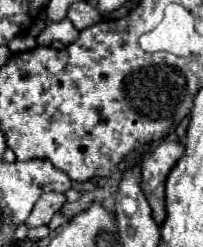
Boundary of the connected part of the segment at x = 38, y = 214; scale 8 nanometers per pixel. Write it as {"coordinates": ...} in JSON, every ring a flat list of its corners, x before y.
{"coordinates":[[43,193,39,197,39,201,35,203,31,215,27,217,25,225,27,227,39,227,39,225,47,225,51,221,51,217,55,215,55,211,59,211,65,205,65,195,63,193]]}

